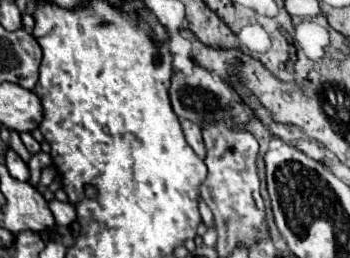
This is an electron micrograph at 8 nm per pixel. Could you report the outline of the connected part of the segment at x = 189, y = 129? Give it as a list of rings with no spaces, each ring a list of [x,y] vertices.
[[[183,119],[183,121],[181,121],[181,129],[183,129],[183,133],[185,133],[187,143],[195,149],[195,153],[197,153],[199,157],[205,157],[205,145],[203,145],[203,137],[201,137],[201,127],[195,125],[193,121]]]

